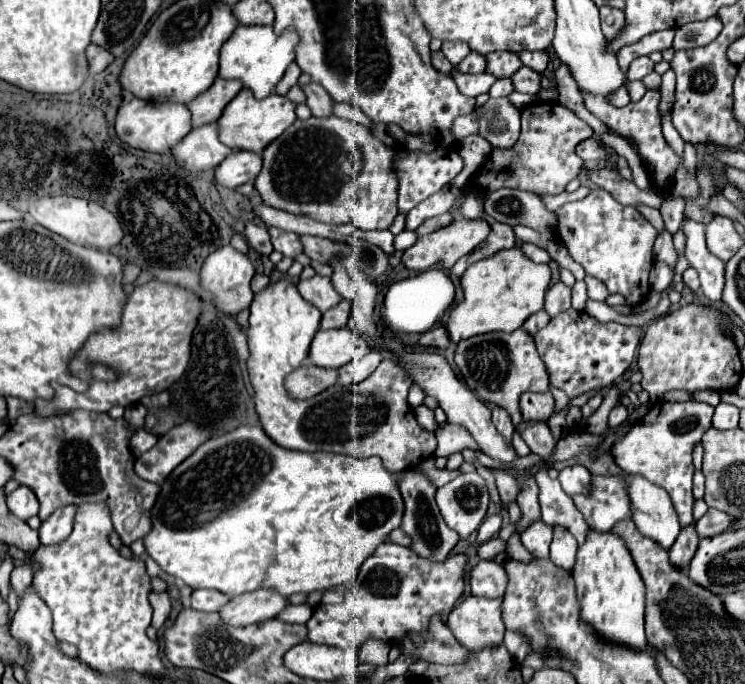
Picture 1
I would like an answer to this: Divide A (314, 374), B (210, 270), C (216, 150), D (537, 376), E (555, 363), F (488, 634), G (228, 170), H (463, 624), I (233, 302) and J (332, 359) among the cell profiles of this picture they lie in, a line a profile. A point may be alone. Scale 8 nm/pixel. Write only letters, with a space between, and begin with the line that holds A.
A
B I
C
D
E
F H
G
J

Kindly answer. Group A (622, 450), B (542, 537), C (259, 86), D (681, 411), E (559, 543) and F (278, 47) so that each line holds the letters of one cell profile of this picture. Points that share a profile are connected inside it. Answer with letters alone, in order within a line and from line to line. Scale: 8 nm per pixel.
A D
B
C F
E

